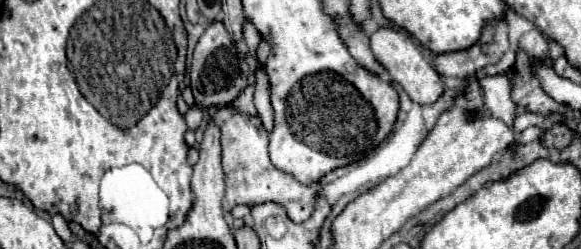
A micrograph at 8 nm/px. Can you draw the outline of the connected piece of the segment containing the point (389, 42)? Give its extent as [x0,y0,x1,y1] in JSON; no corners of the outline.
[371,29,445,105]

